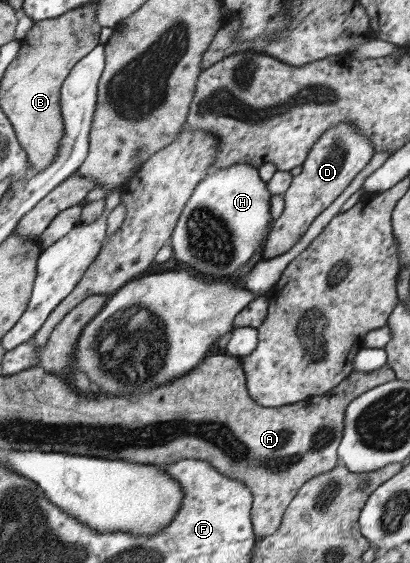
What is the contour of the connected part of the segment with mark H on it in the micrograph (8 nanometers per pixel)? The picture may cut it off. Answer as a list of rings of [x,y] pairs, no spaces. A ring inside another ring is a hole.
[[[388,151],[375,152],[364,170],[357,174],[348,188],[313,220],[298,242],[276,258],[264,258],[265,242],[272,230],[270,226],[272,203],[267,183],[259,176],[259,168],[250,164],[234,164],[227,168],[212,169],[205,178],[202,178],[202,181],[198,182],[198,186],[194,187],[194,199],[188,199],[188,203],[184,205],[180,213],[180,219],[169,240],[173,256],[178,262],[188,264],[192,270],[195,270],[194,272],[202,272],[206,276],[215,278],[216,276],[233,276],[236,271],[246,265],[248,274],[245,288],[254,294],[266,295],[274,283],[279,281],[286,265],[310,245],[310,242],[340,212],[348,198],[361,189],[364,180],[383,166],[390,155]],[[258,249],[260,249],[260,260],[252,264],[252,257]]]

